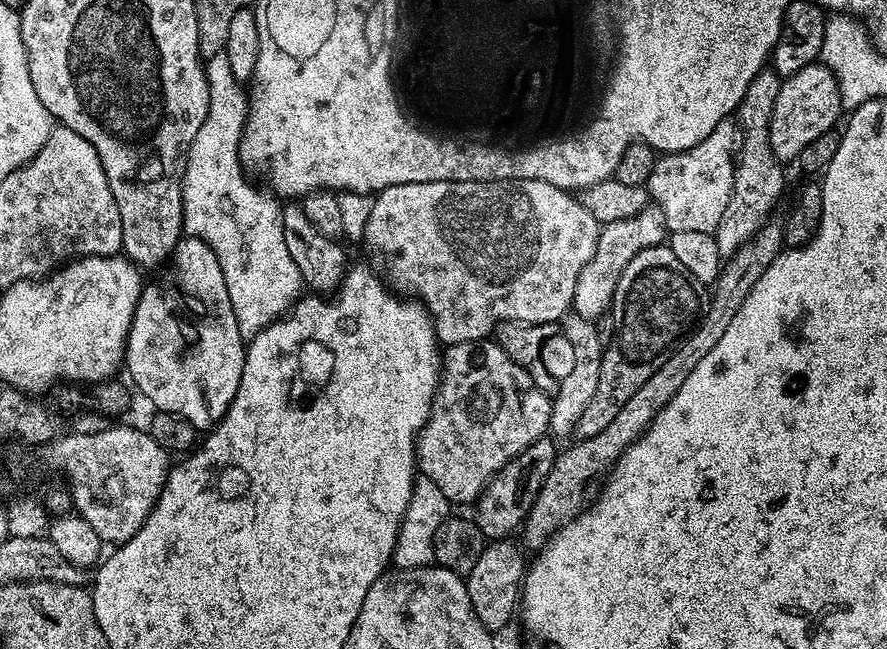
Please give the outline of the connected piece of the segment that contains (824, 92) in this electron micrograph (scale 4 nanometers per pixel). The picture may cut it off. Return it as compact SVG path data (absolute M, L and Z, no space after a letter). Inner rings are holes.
M817 62L798 70L798 74L781 83L778 98L774 98L770 114L770 150L774 150L781 162L795 161L814 138L822 138L822 134L833 131L841 123L840 112L844 111L836 76L825 64Z

